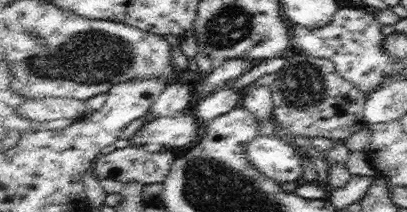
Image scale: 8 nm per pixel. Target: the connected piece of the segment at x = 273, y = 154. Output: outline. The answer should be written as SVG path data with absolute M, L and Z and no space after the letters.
M259 136L249 145L249 157L265 175L281 183L296 182L305 175L303 155L278 136Z

